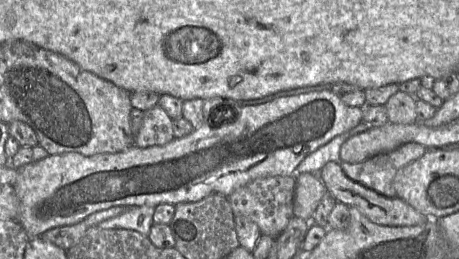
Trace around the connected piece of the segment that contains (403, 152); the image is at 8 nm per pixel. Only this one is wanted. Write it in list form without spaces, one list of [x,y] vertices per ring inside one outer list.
[[[405,143],[393,151],[374,155],[358,163],[340,161],[351,180],[386,197],[396,197],[393,179],[399,169],[420,158],[428,149],[419,143]]]

